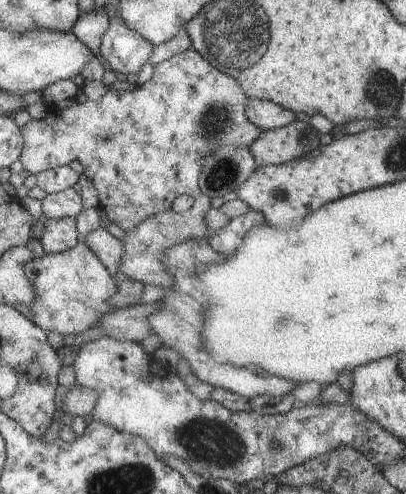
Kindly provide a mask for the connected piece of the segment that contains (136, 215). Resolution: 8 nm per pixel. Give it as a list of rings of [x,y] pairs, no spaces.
[[[191,47],[154,66],[154,76],[142,86],[139,86],[139,89],[132,91],[111,90],[101,101],[88,100],[86,103],[79,103],[77,98],[65,100],[51,107],[47,119],[35,120],[32,118],[23,127],[26,135],[26,146],[21,161],[25,169],[31,174],[38,176],[41,172],[53,168],[68,166],[69,163],[73,163],[73,161],[77,161],[78,159],[85,167],[85,174],[96,186],[99,193],[99,203],[101,208],[106,211],[110,221],[119,225],[126,232],[130,232],[145,222],[146,219],[171,210],[173,201],[180,195],[191,195],[194,198],[199,197],[202,194],[200,183],[202,163],[207,156],[214,154],[225,146],[233,146],[234,148],[236,146],[243,146],[249,148],[253,142],[257,141],[263,130],[254,123],[251,123],[249,116],[246,114],[247,102],[249,101],[250,99],[246,91],[242,88],[242,84],[239,83],[239,80],[227,75],[226,72],[219,71],[219,68],[212,64],[210,60],[201,56],[195,48]]]

